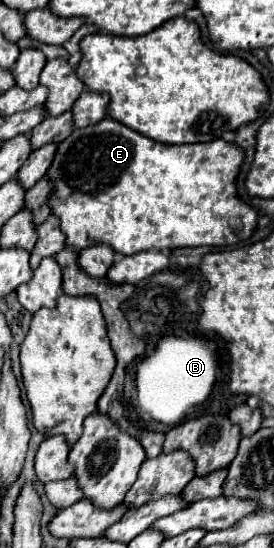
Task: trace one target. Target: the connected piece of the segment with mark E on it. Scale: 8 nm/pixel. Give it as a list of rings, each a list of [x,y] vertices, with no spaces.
[[[106,117],[96,125],[74,129],[70,137],[56,145],[54,159],[46,173],[52,183],[48,205],[52,215],[60,219],[66,243],[74,249],[106,243],[116,253],[132,255],[144,249],[236,245],[252,235],[258,219],[256,209],[242,203],[236,195],[234,181],[242,159],[242,149],[222,139],[194,145],[162,145]]]

